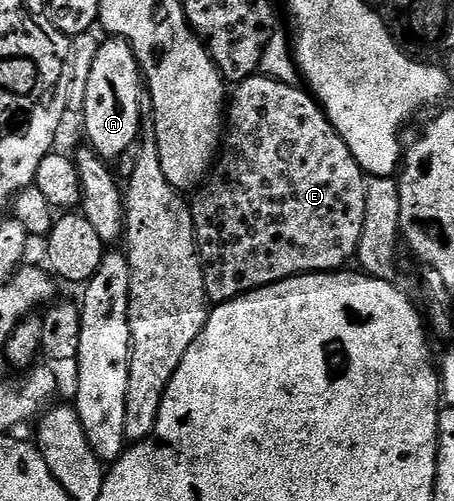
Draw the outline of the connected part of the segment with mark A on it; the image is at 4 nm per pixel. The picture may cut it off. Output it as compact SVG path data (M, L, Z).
M103 39L92 62L92 74L88 74L88 94L80 113L80 119L86 123L89 147L103 160L117 162L128 149L139 143L144 115L140 110L140 98L143 95L144 77L134 48L127 40Z

